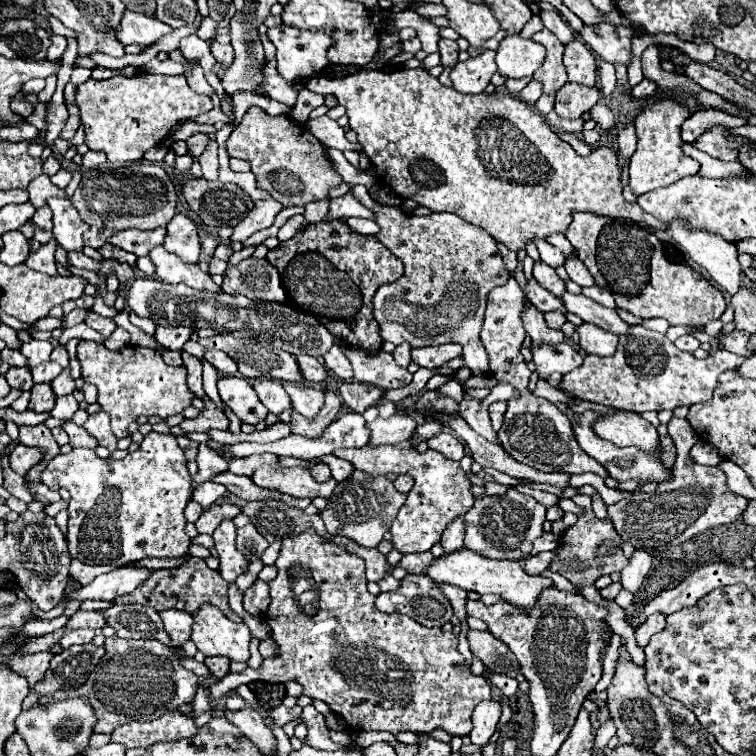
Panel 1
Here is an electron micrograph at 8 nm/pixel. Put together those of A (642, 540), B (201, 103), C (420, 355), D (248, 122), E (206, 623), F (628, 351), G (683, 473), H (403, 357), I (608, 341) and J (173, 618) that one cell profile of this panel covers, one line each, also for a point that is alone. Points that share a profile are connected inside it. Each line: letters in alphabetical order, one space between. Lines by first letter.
A G
B
C
D
E
F
H
I
J

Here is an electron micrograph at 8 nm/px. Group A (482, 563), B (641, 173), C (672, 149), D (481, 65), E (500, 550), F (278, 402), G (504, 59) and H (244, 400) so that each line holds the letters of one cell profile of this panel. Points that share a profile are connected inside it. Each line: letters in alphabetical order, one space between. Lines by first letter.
A
B C
D
E
F
G
H

